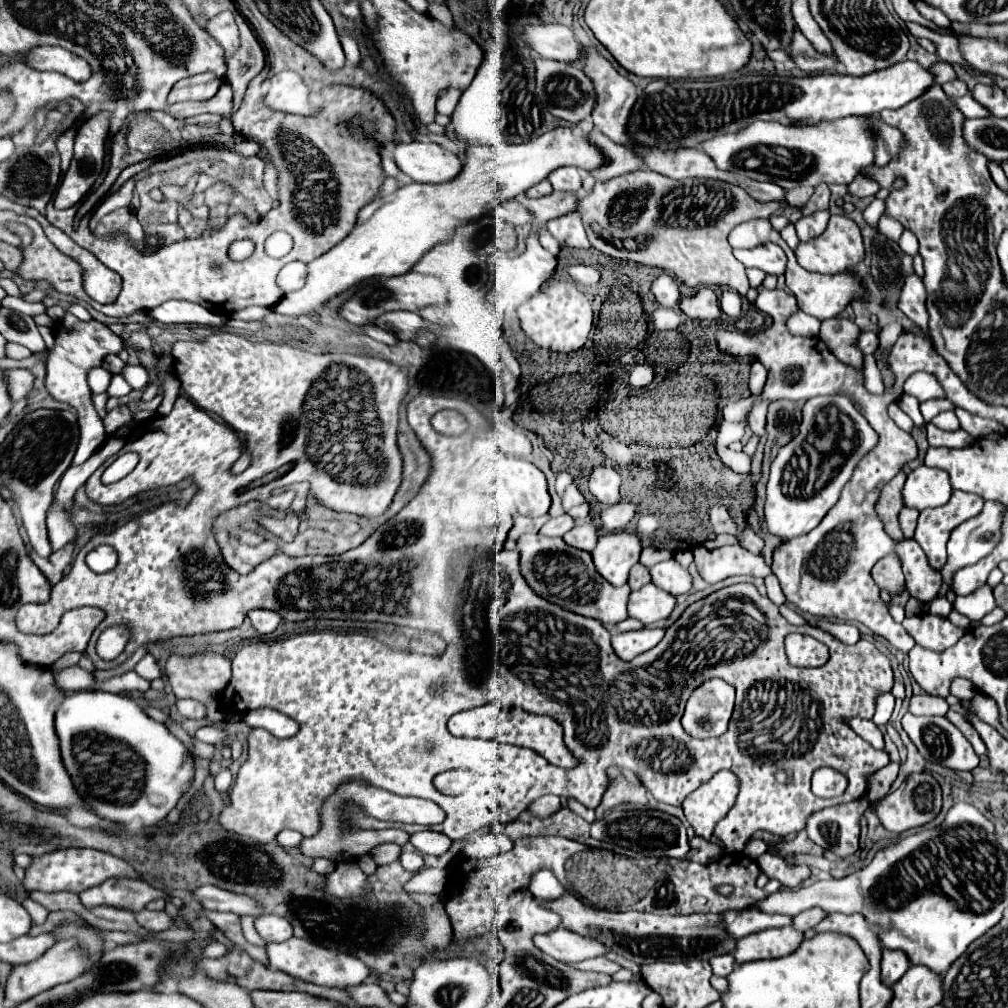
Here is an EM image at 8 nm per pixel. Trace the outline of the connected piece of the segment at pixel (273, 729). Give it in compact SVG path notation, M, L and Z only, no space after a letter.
M254 709L244 713L242 719L248 723L248 727L262 727L278 739L290 739L298 733L298 723L284 713L278 713L276 709Z

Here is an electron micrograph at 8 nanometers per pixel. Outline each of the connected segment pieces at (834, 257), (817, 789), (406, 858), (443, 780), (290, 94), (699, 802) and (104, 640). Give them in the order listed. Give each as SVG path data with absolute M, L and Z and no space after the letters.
M832 215L828 221L826 231L816 237L814 241L800 243L796 249L796 259L798 263L816 273L844 273L854 269L862 259L864 259L864 245L862 245L862 231L860 227L846 215Z
M820 767L812 775L812 793L816 797L832 799L843 794L847 788L848 779L842 777L840 771L830 767Z
M402 853L400 855L400 863L410 873L418 873L424 867L424 859L422 859L420 853Z
M468 769L450 770L438 774L433 784L435 788L444 795L460 795L468 787L468 779L473 776Z
M282 71L270 79L270 91L266 95L266 105L276 111L284 111L284 113L314 115L308 95L310 95L308 87L296 73Z
M720 771L684 799L682 809L696 835L710 840L715 825L734 805L736 791L738 779L730 771Z
M125 625L108 627L97 641L96 651L98 655L105 661L115 659L124 650L129 636L129 629Z

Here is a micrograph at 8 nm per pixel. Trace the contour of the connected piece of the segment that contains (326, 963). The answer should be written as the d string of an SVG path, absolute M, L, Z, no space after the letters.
M290 937L286 943L270 943L266 949L268 949L270 969L284 971L296 979L302 979L302 981L314 983L314 985L322 985L322 987L348 989L348 987L360 985L370 973L368 967L358 957L340 953L334 949L326 949L314 941L304 941L300 937Z

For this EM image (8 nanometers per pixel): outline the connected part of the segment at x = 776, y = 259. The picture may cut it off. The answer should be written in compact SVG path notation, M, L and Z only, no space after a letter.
M764 243L752 249L734 249L734 255L744 267L758 267L770 275L782 275L786 267L786 255L774 243Z

